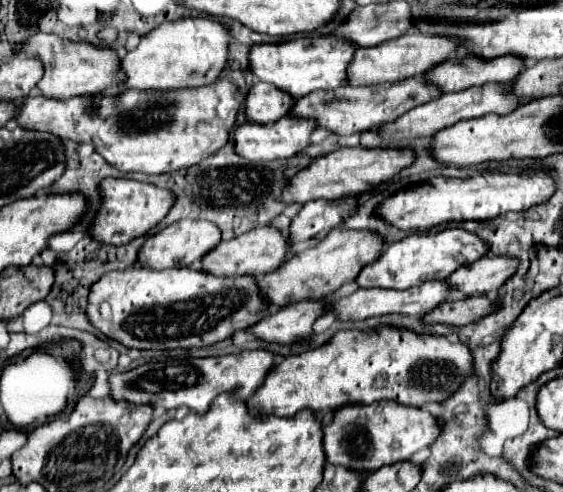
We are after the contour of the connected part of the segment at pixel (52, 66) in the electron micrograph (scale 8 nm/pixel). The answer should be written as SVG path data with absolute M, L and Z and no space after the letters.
M36 34L26 38L22 48L26 56L38 56L44 62L44 78L38 82L46 98L68 100L74 96L94 96L108 88L118 88L126 82L126 72L120 66L120 56L114 48L94 46L88 42L70 42L54 34Z

